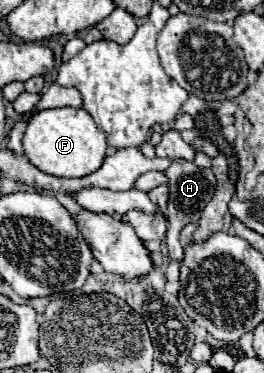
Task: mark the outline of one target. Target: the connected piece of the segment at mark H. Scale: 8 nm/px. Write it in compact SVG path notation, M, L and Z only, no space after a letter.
M173 160L173 164L165 170L165 176L169 178L169 204L165 210L165 216L169 218L169 232L167 232L167 250L169 250L169 260L171 262L181 262L183 260L183 246L179 244L179 232L185 224L197 222L199 214L203 212L205 204L213 198L215 192L215 176L211 170L201 170L189 160Z

